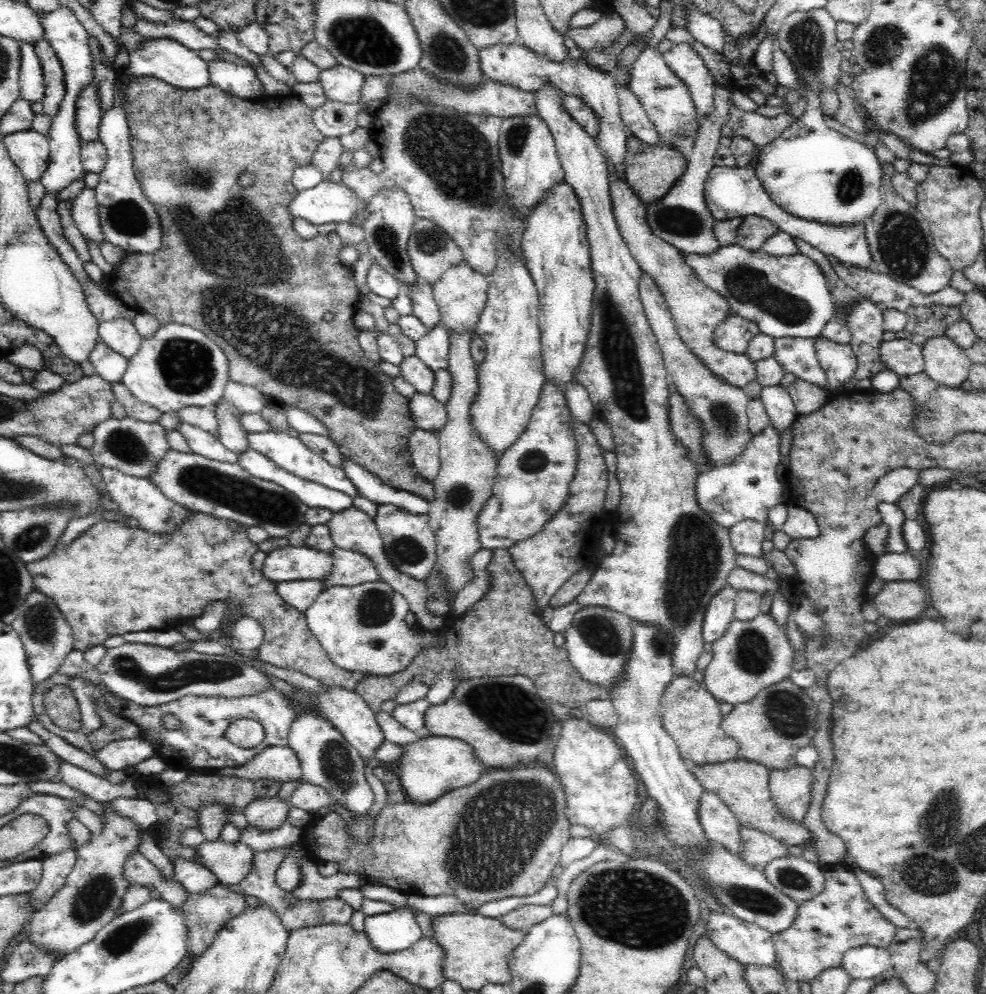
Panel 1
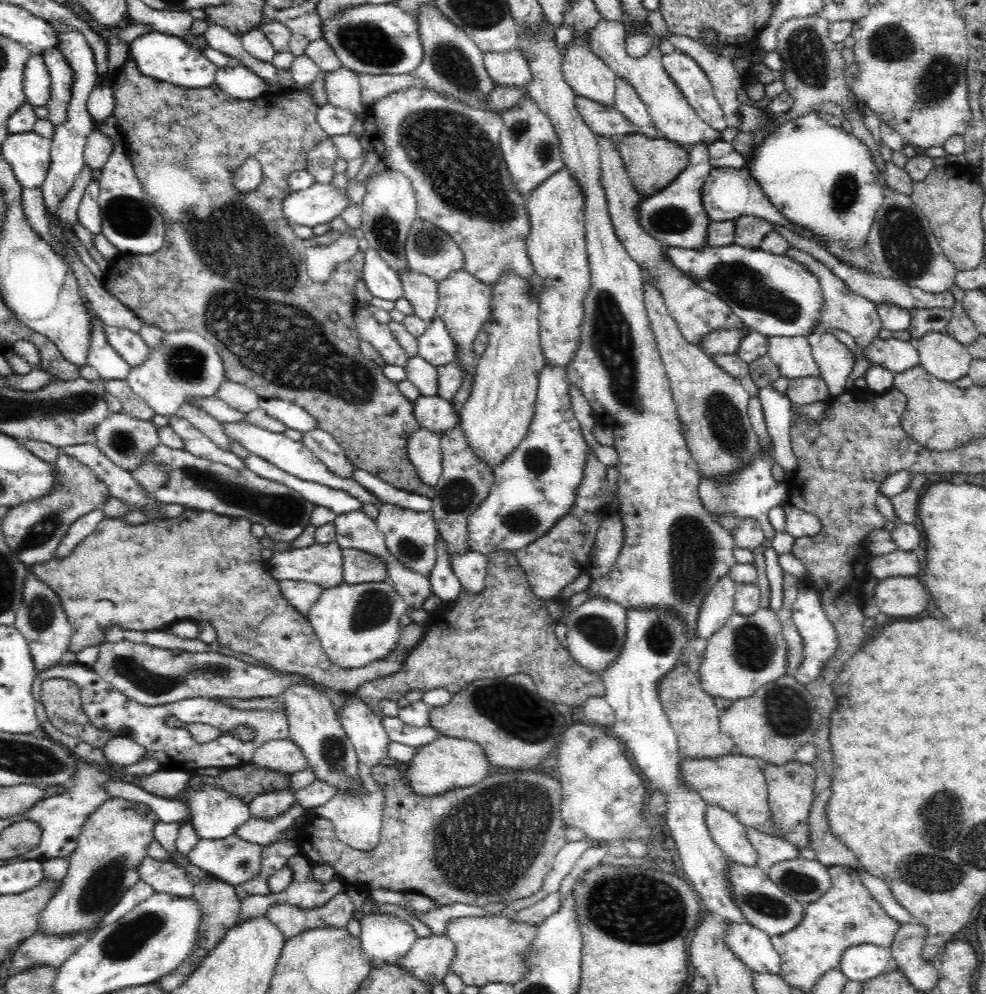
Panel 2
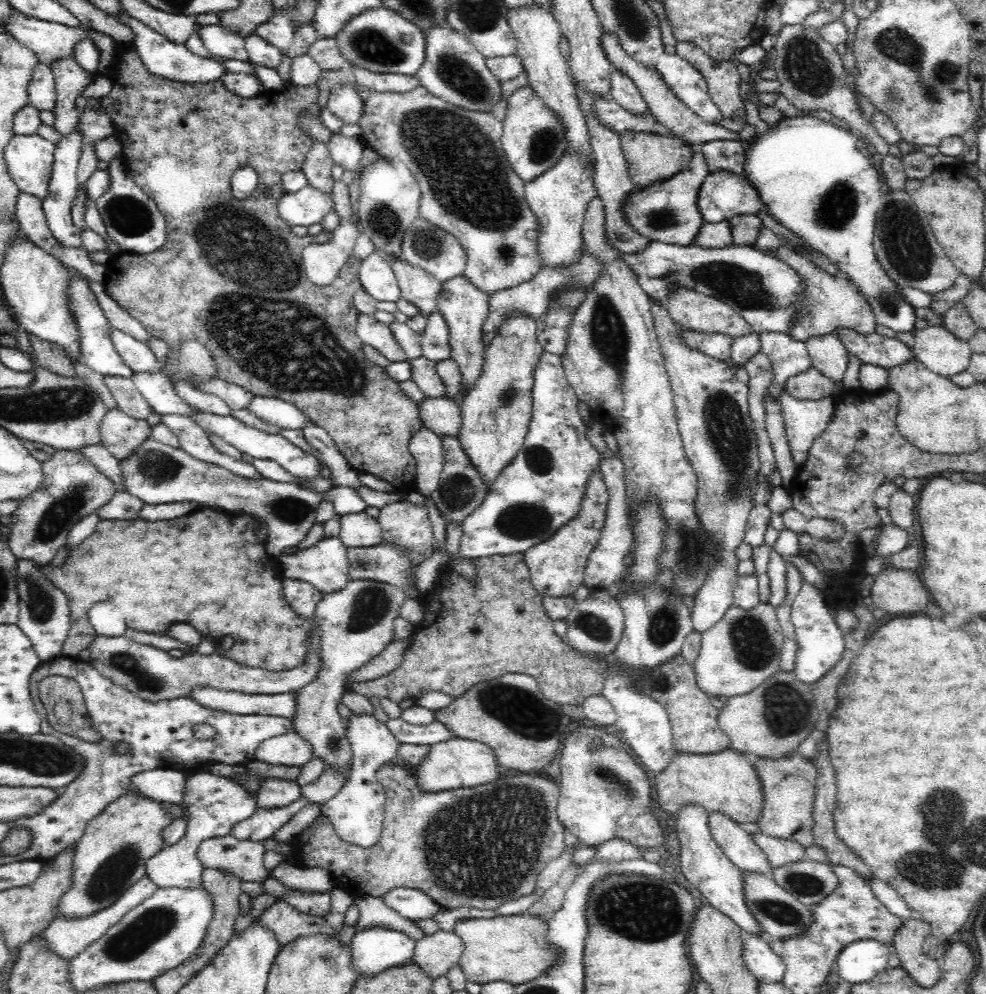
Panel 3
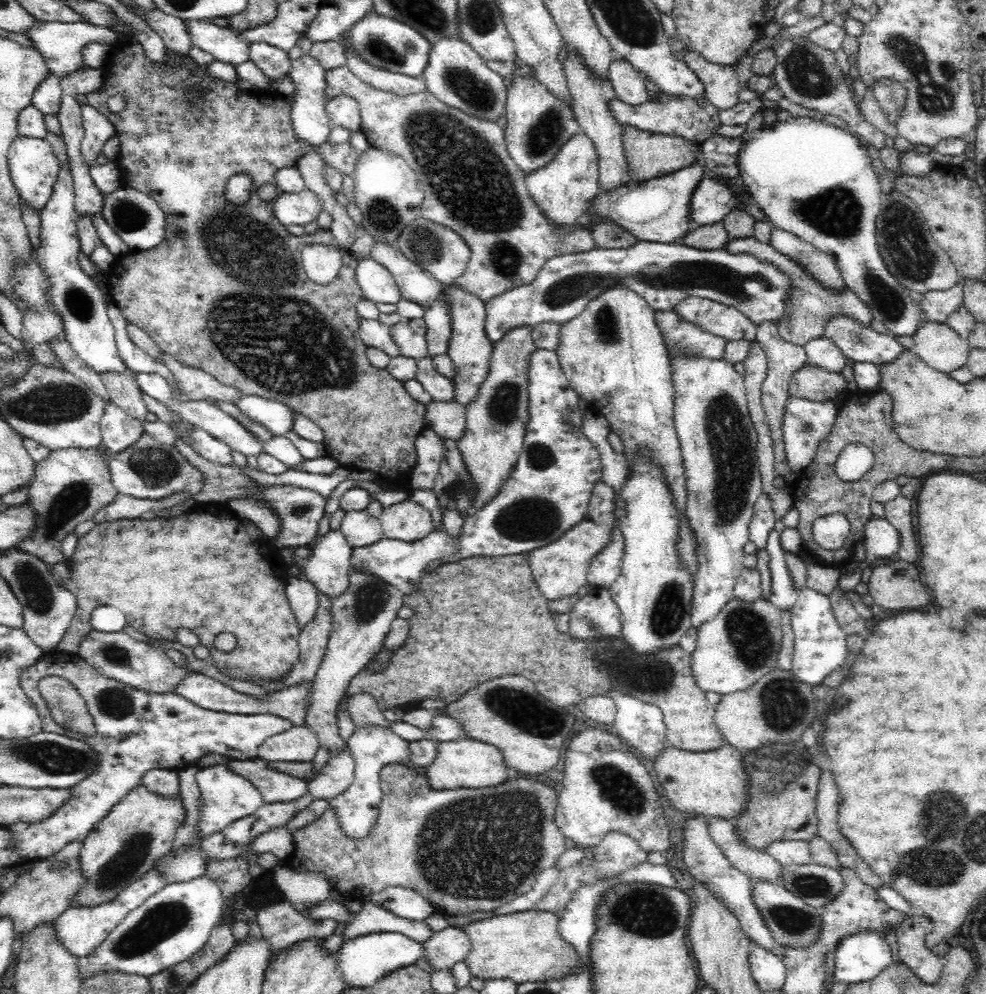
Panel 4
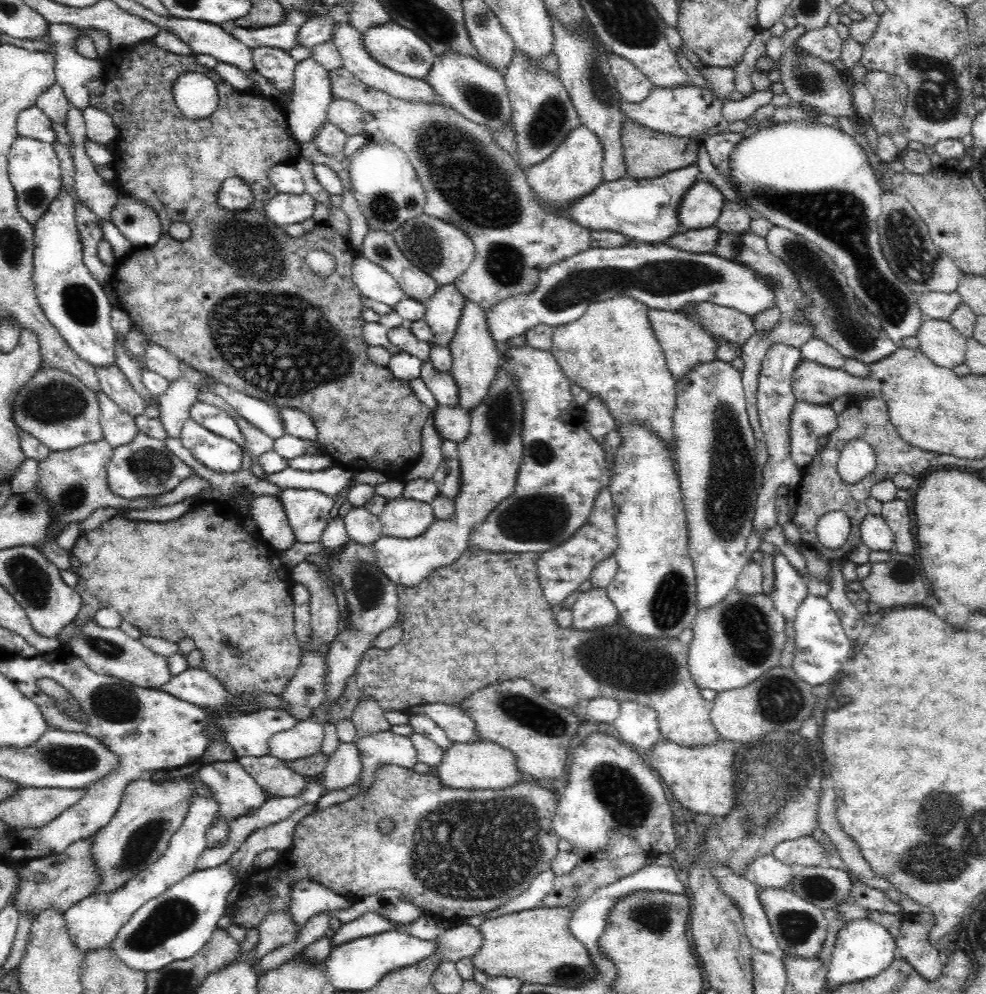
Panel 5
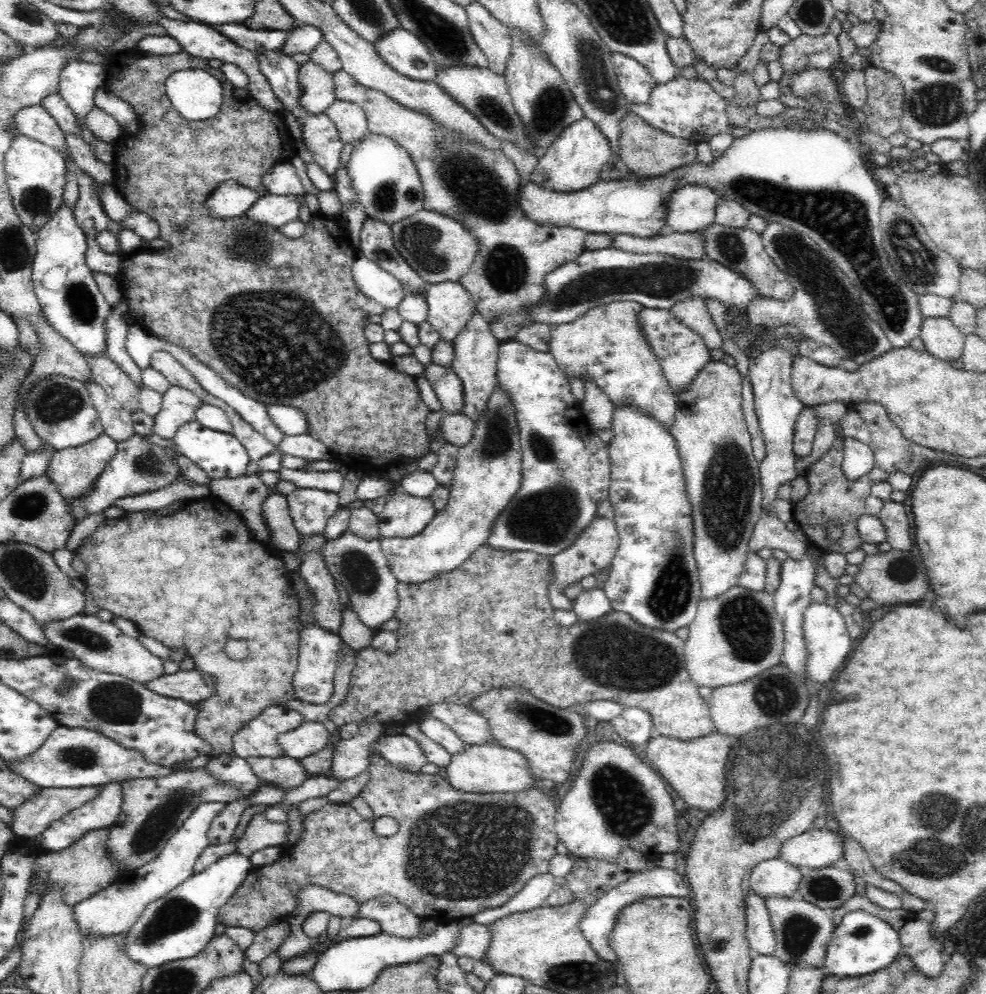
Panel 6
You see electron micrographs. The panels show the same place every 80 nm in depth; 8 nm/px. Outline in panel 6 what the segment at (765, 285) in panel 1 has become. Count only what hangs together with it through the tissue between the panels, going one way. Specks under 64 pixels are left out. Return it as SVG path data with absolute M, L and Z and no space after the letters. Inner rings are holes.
M614 247L585 250L575 261L561 266L545 278L547 296L530 310L528 316L504 316L490 328L502 343L514 341L516 332L527 319L555 327L574 322L588 310L611 302L639 302L645 308L670 309L672 304L697 294L702 298L715 298L725 306L747 309L747 304L759 296L748 280L740 274L708 258L682 260L661 254L632 254Z

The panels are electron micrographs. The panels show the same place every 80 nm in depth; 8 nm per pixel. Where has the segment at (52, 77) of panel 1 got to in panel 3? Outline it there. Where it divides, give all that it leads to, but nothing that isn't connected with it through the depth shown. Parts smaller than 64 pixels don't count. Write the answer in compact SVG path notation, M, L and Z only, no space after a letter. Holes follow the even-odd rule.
M70 58L54 62L52 73L56 82L56 108L54 108L55 129L63 137L77 133L80 129L81 114L78 98L86 88L95 82L100 72L88 74L76 61Z

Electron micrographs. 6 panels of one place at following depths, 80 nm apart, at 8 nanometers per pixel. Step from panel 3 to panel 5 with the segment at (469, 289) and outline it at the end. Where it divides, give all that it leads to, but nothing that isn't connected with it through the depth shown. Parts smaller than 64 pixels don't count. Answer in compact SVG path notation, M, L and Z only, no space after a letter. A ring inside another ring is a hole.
M466 300L464 314L457 324L449 347L453 358L450 371L459 388L459 406L471 412L480 406L480 403L484 402L484 398L488 396L488 389L495 379L500 365L500 344L492 338L487 325L486 313L480 309L480 305Z

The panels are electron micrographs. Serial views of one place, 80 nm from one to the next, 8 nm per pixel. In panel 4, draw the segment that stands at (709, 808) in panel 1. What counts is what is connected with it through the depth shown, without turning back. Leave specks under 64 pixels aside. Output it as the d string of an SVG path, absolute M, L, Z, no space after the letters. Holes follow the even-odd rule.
M709 817L707 831L714 844L721 849L726 858L753 883L766 881L780 883L785 869L771 854L756 851L744 845L732 827L732 822L718 817Z

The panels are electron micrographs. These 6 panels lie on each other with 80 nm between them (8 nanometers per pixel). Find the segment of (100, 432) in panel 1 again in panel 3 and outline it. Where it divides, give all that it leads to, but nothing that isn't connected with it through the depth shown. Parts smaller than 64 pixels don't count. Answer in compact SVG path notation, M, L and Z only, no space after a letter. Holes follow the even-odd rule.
M117 406L108 409L100 425L101 445L117 459L132 454L150 435L146 420L132 418Z

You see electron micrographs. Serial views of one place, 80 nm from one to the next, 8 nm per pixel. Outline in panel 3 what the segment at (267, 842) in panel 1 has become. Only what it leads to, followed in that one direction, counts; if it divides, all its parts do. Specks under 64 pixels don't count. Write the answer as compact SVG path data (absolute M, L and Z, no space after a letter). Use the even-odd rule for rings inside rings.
M306 797L298 798L286 806L276 808L257 808L248 818L240 820L231 826L228 834L239 841L252 841L258 843L274 836L274 832L288 822L292 816L298 814L306 804Z

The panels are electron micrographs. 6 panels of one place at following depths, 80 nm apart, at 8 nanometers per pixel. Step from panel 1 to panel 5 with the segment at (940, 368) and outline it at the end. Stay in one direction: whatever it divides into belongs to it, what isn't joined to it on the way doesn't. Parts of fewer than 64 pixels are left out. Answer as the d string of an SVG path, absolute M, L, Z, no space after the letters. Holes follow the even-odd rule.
M924 318L916 337L920 351L936 366L954 368L964 362L967 338L950 321Z

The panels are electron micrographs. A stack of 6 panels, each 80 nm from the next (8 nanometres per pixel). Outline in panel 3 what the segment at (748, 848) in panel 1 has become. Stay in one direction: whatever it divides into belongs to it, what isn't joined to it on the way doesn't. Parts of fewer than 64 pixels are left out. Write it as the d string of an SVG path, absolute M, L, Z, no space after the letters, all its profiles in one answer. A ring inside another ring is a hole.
M758 831L752 832L751 837L768 857L774 869L806 859L804 857L806 847L800 842L772 838Z

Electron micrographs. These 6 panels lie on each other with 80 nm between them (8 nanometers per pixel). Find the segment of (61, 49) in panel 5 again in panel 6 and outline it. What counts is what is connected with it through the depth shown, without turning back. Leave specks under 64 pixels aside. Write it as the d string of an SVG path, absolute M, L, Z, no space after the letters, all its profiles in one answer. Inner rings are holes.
M74 62L68 64L64 68L64 72L60 74L59 95L68 107L72 109L72 113L78 120L86 120L88 114L95 108L95 94L100 87L105 87L108 72L106 67L96 66L96 64L87 64L86 62Z

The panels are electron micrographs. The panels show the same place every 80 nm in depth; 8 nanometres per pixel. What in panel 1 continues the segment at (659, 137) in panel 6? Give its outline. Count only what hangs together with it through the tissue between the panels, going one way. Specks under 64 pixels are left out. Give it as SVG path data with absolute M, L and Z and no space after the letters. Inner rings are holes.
M635 136L626 138L626 152L624 152L625 180L635 191L636 196L646 205L672 188L676 180L684 174L687 168L686 157L676 149L676 146L660 140L653 144L647 144L638 140Z

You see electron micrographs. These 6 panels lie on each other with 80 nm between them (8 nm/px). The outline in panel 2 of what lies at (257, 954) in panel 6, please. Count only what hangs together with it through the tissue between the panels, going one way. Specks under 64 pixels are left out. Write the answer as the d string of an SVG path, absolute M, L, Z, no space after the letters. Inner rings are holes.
M345 892L335 894L320 908L304 909L288 903L267 908L265 917L282 933L284 940L312 929L342 928L352 919L354 905Z

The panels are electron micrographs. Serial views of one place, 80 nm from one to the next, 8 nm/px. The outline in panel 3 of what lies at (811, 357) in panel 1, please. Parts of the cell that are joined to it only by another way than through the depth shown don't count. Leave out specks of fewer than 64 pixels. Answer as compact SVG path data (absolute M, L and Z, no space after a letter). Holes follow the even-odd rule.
M762 332L758 333L758 339L760 350L771 360L773 373L766 395L779 402L779 396L786 391L786 381L812 366L812 361L806 350L806 343L791 339L786 333Z

